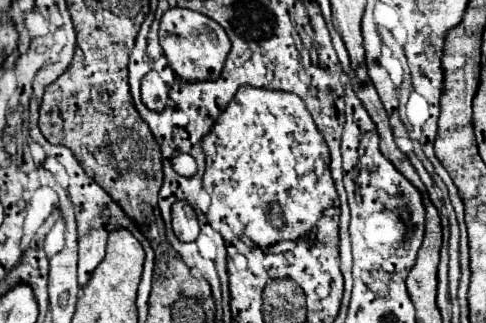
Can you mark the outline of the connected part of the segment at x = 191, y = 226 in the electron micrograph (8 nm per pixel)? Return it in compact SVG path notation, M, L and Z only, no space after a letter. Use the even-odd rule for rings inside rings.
M179 200L171 208L173 232L181 242L195 242L199 236L199 222L193 206L185 200Z

